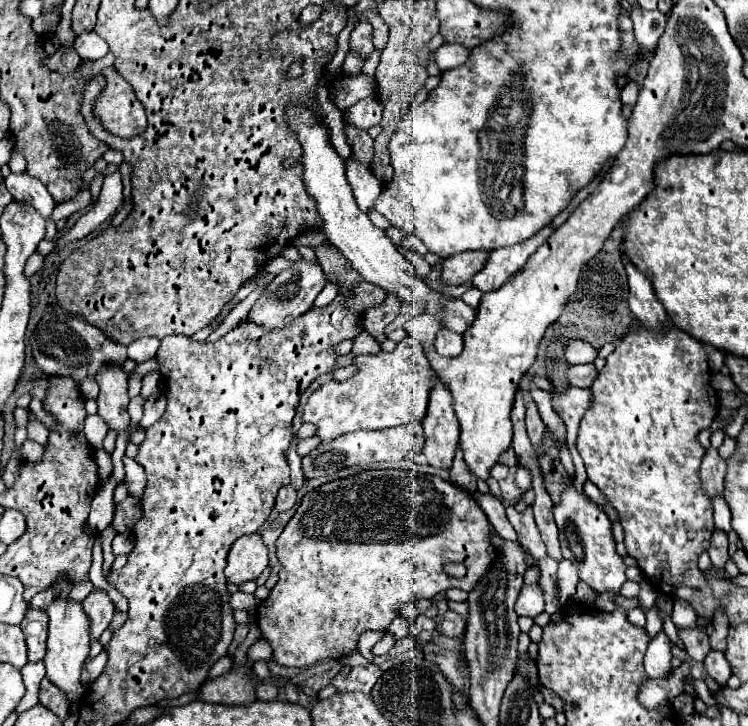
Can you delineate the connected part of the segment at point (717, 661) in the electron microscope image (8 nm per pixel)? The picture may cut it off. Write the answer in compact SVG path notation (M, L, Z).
M711 651L705 657L705 671L719 687L725 687L727 679L731 677L731 667L729 667L729 663L721 651Z

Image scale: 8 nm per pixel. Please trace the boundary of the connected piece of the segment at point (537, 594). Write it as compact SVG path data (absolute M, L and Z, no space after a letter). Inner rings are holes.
M533 583L531 587L523 587L519 593L519 599L515 603L515 611L517 615L525 615L525 617L537 617L539 613L543 613L543 591L537 583Z

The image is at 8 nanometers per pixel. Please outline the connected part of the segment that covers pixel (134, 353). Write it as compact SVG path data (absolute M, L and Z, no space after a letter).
M143 337L143 339L137 339L129 345L129 357L137 363L143 363L143 361L149 361L149 359L155 359L157 357L157 349L159 349L159 339L155 337Z

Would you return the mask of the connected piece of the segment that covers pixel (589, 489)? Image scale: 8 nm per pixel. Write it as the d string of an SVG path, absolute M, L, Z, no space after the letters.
M588 479L584 484L584 492L597 504L599 505L607 505L607 500L605 499L604 495L599 491L599 489L591 483Z

